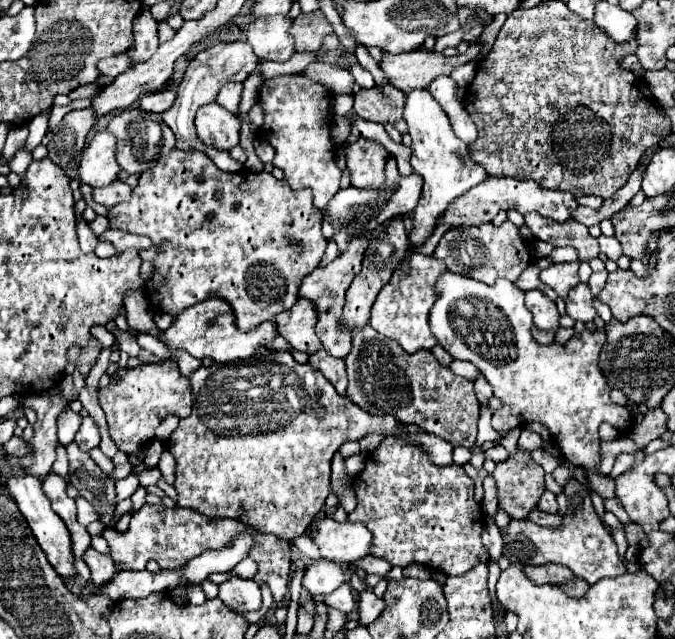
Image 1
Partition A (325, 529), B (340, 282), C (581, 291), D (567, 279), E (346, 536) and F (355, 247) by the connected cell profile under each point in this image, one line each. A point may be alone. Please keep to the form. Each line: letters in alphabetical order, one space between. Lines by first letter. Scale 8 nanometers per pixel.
A E
B F
C
D

